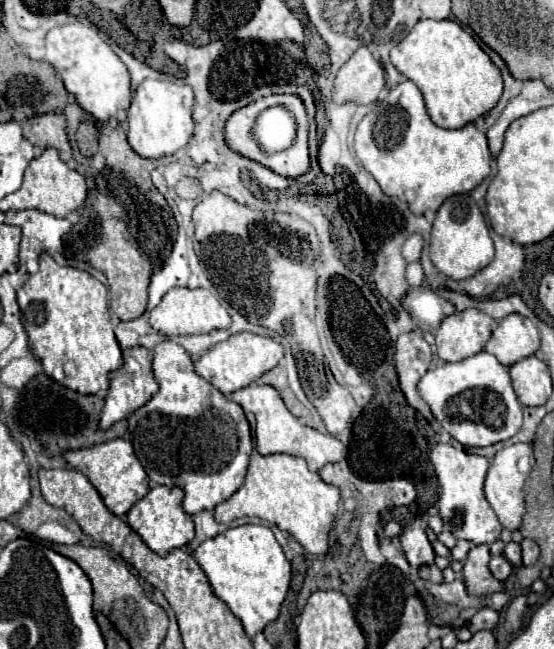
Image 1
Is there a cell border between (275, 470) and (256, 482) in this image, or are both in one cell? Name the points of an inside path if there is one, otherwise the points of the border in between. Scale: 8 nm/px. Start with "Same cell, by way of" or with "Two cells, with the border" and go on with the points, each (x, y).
Same cell, by way of (271, 484)

